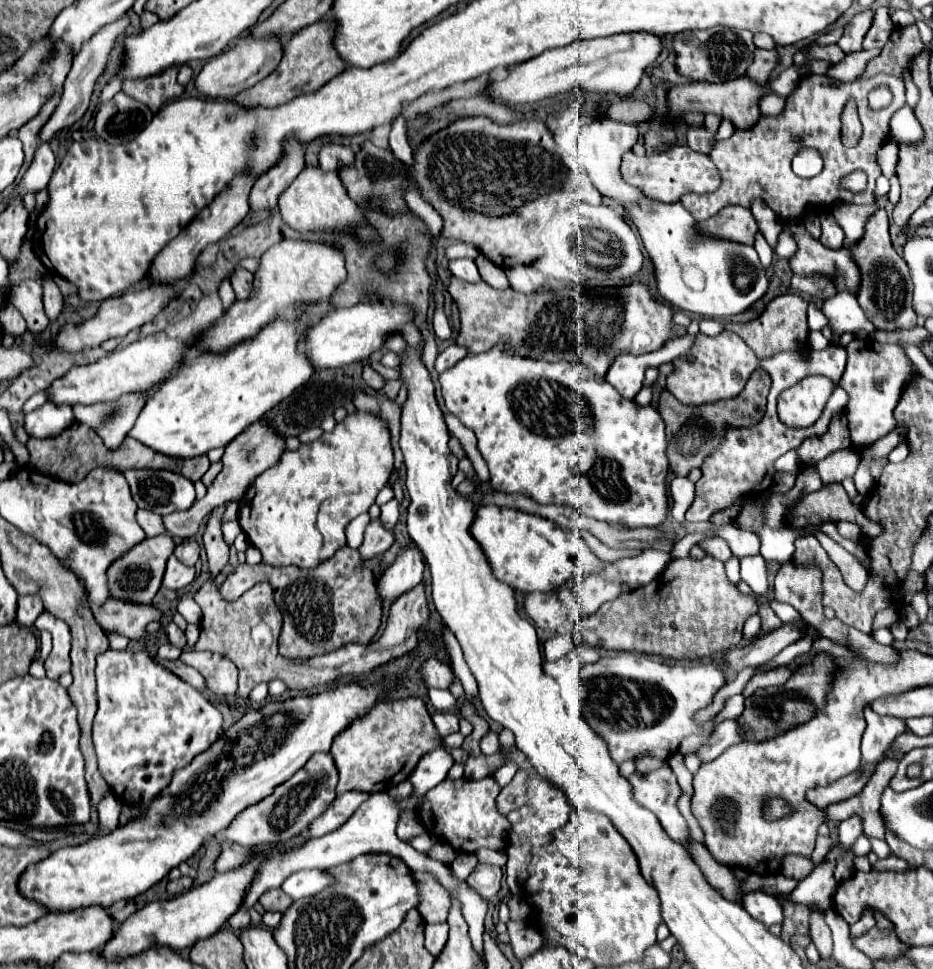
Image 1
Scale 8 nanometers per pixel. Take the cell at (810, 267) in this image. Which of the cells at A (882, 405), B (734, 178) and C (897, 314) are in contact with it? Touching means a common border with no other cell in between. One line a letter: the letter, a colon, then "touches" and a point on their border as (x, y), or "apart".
A: apart
B: touches (791, 220)
C: touches (858, 269)

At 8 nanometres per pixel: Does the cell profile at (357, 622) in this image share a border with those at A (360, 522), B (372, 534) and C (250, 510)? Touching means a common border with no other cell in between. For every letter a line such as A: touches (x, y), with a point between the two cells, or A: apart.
A: touches (352, 547)
B: touches (360, 555)
C: touches (298, 566)

